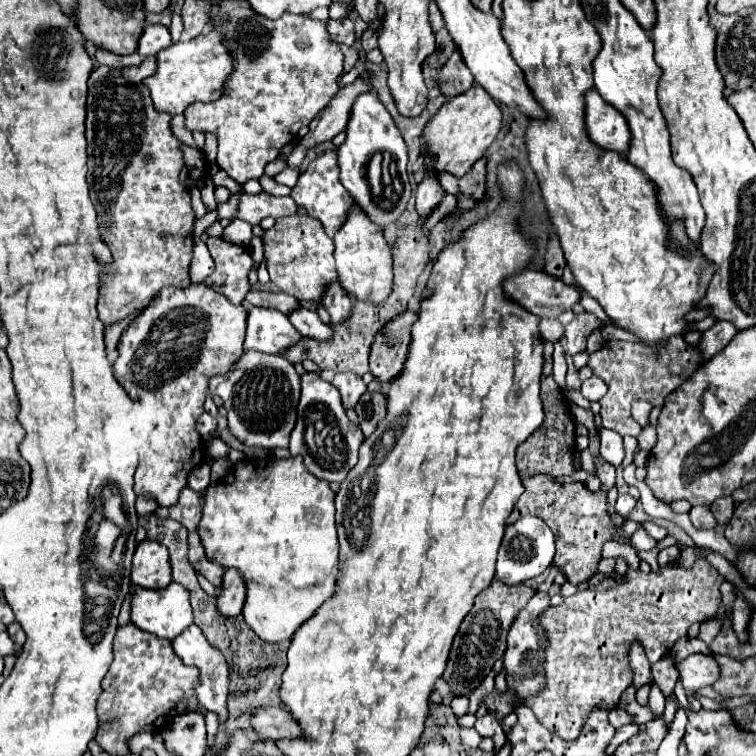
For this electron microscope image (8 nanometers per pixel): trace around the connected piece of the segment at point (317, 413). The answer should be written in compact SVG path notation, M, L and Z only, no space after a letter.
M304 372L300 382L302 394L298 404L298 422L290 436L290 454L300 454L306 468L316 478L340 484L340 480L344 480L348 470L354 468L358 460L358 446L362 444L364 434L348 420L340 402L340 394L330 382L322 380L316 372Z

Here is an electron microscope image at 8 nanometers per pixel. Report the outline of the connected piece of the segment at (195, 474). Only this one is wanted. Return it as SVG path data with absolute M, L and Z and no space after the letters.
M208 464L196 466L188 476L188 486L194 492L204 492L208 488L208 484L210 484L210 466Z

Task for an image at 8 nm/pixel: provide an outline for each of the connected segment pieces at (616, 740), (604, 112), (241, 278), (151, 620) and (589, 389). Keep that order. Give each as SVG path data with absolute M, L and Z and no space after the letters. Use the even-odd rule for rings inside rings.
M628 724L628 726L622 726L622 728L618 728L616 730L616 736L612 738L612 742L610 742L610 746L608 746L608 754L612 754L612 750L618 746L618 744L622 744L624 740L628 740L628 738L632 738L634 734L638 734L638 724Z
M592 88L586 92L586 132L588 138L606 150L628 150L628 126L624 116L610 104L600 100L600 94Z
M208 238L208 250L212 260L216 262L216 270L204 280L206 286L224 294L232 304L242 304L248 290L248 274L254 268L254 260L250 252L244 248L238 250L238 244L228 244L222 238ZM226 248L226 252L224 252ZM234 260L234 262L224 262Z
M176 582L152 592L138 588L132 598L132 622L158 638L174 640L194 622L188 590Z
M592 376L592 378L588 378L588 380L582 382L582 396L588 398L590 402L600 400L606 394L606 390L608 388L606 388L604 380L598 380L598 376Z

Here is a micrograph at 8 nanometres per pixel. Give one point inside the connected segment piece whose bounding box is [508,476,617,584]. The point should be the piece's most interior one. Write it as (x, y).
(581, 530)

